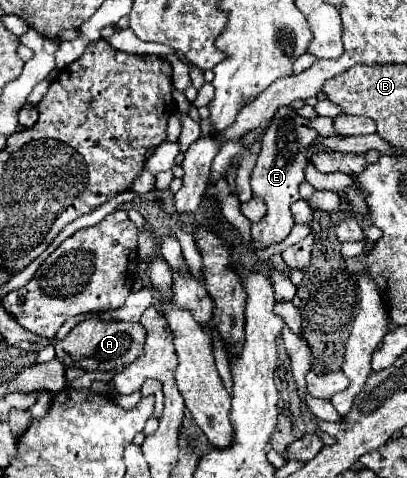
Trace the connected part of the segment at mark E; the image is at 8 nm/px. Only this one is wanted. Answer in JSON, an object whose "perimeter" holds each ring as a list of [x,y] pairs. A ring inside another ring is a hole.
{"perimeter":[[[287,106],[281,108],[273,120],[269,130],[263,134],[263,148],[259,154],[259,160],[251,174],[251,188],[257,196],[261,196],[267,202],[267,216],[251,226],[251,246],[253,250],[269,248],[271,244],[283,242],[291,228],[293,228],[293,216],[291,216],[291,204],[299,200],[299,184],[305,178],[305,164],[307,164],[307,152],[311,142],[317,138],[317,132],[307,126],[307,120],[297,116],[297,112]]]}

